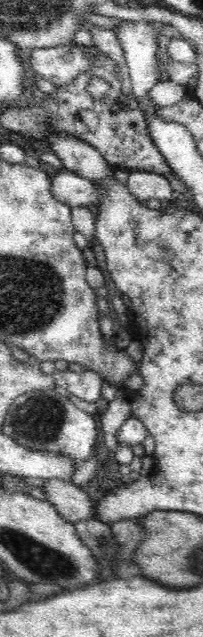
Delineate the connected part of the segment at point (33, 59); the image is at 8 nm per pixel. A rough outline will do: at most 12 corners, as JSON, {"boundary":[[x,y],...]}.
{"boundary":[[87,47],[35,49],[31,70],[56,86],[71,84],[93,59]]}

